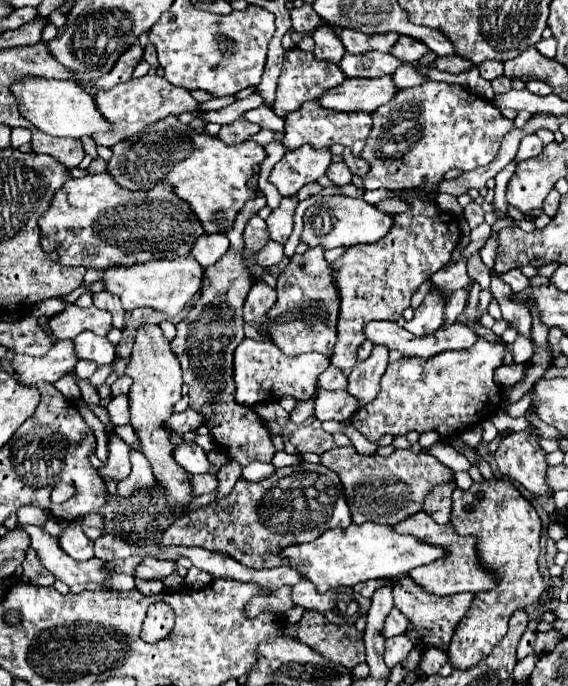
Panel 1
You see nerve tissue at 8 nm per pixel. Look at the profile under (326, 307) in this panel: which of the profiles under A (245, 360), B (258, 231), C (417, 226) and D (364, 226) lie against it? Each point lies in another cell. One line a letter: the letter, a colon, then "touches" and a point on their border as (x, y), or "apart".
A: touches (299, 353)
B: apart
C: touches (339, 307)
D: touches (318, 245)

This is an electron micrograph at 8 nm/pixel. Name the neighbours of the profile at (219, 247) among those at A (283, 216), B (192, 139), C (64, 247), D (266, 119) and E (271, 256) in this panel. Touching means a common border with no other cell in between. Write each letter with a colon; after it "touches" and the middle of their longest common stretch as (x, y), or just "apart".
A: apart
B: touches (214, 232)
C: touches (196, 241)
D: apart
E: apart

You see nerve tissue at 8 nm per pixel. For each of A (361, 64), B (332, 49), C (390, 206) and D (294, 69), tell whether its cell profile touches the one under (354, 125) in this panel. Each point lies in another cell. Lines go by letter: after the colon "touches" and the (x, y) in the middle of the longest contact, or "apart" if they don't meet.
A: apart
B: apart
C: apart
D: touches (300, 106)

